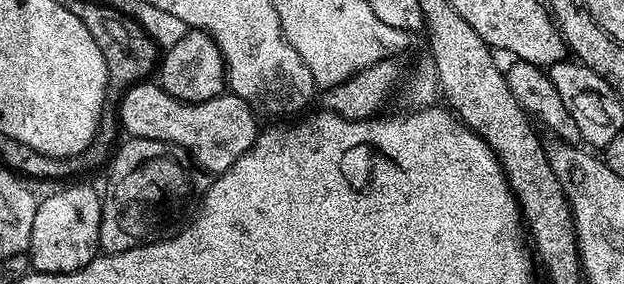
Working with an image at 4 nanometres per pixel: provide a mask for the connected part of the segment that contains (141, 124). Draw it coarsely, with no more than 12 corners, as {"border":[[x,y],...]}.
{"border":[[159,84],[120,101],[128,137],[180,145],[225,173],[256,142],[238,94],[179,101]]}

